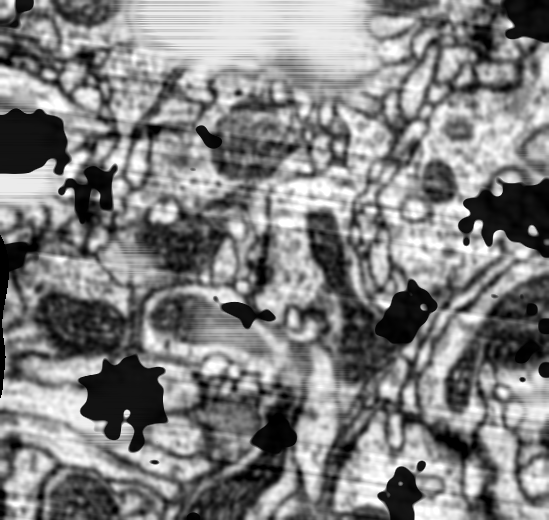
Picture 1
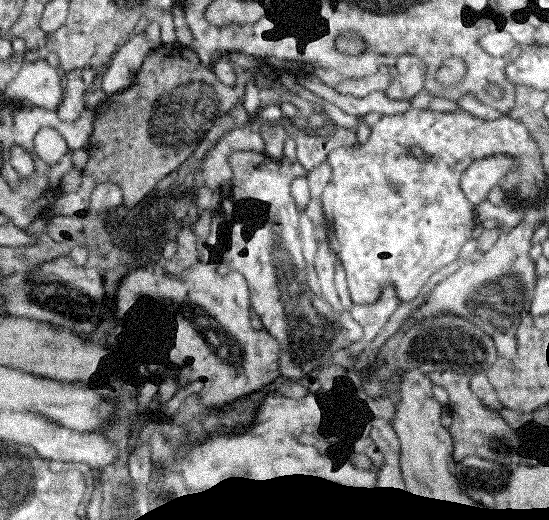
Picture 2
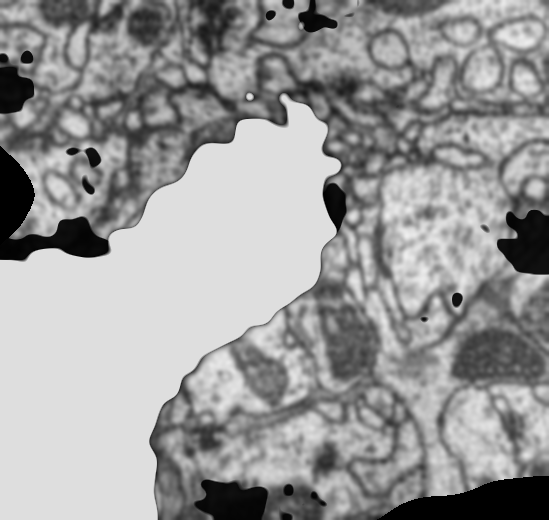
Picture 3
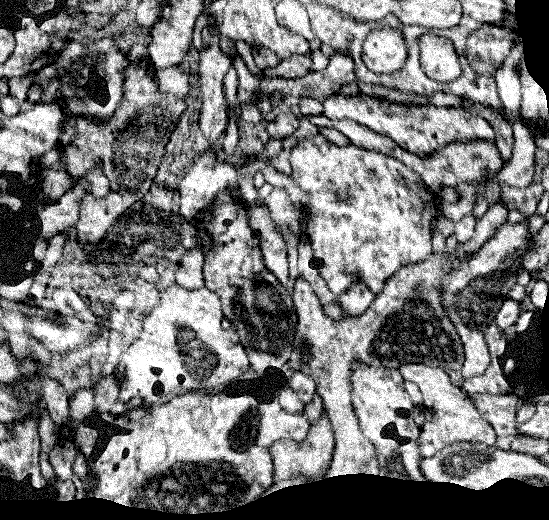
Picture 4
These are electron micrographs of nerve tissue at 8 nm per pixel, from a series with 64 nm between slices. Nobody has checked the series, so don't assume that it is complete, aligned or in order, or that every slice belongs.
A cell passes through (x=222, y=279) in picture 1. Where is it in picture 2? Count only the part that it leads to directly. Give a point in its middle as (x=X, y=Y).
(x=187, y=252)

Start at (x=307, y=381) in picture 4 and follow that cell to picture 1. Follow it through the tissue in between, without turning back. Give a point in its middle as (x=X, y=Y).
(x=390, y=387)

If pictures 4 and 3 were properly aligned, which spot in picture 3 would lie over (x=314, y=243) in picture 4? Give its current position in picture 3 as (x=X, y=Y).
(x=392, y=269)

